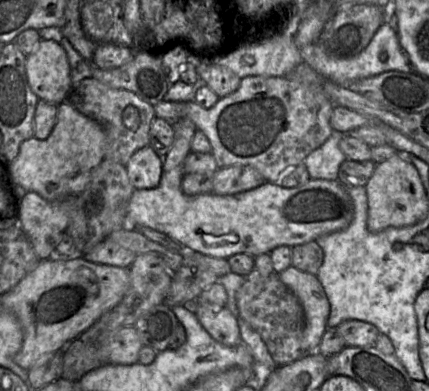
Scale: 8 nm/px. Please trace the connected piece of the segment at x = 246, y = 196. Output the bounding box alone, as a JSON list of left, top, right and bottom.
[125,118,354,258]

